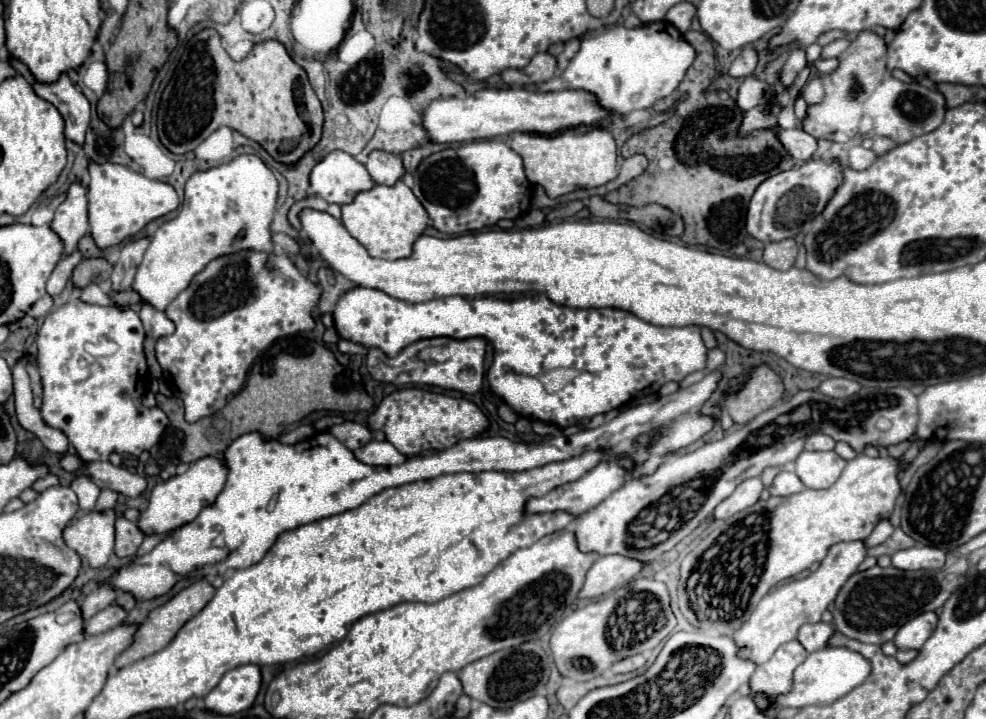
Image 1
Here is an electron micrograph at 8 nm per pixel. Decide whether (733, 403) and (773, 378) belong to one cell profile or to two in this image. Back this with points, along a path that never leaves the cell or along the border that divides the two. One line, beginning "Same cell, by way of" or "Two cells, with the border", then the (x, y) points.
Same cell, by way of (752, 390)

